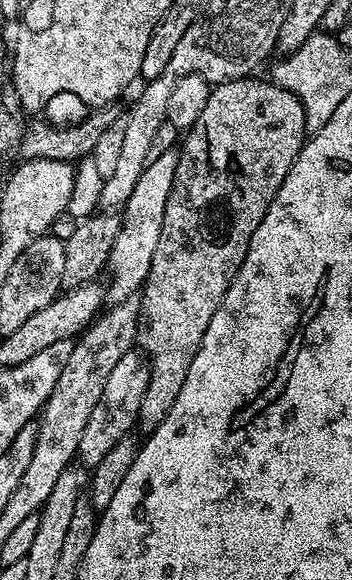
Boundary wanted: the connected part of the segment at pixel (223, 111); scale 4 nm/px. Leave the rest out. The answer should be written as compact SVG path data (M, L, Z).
M248 75L239 77L235 81L218 82L211 90L209 103L205 103L205 111L201 111L201 119L193 127L194 131L182 134L181 144L177 149L179 158L177 159L177 169L173 175L173 187L169 191L169 199L165 203L165 219L161 227L161 239L157 239L157 251L153 251L153 263L149 267L149 275L141 290L141 320L137 345L145 354L147 366L149 366L149 385L145 387L145 399L141 399L141 411L137 422L138 432L143 432L143 435L150 435L162 423L165 415L169 415L173 403L177 403L177 395L181 395L185 375L189 375L189 363L193 363L193 355L197 355L197 351L201 347L201 339L205 339L205 331L209 327L217 307L221 307L227 294L227 288L230 287L232 279L237 275L237 271L249 251L253 231L257 231L261 219L265 219L265 211L269 211L281 183L285 183L285 175L289 175L289 167L293 167L297 155L303 150L309 137L303 105L297 99L297 95L285 91L281 86L275 84L274 80L258 81L257 78L258 76Z

